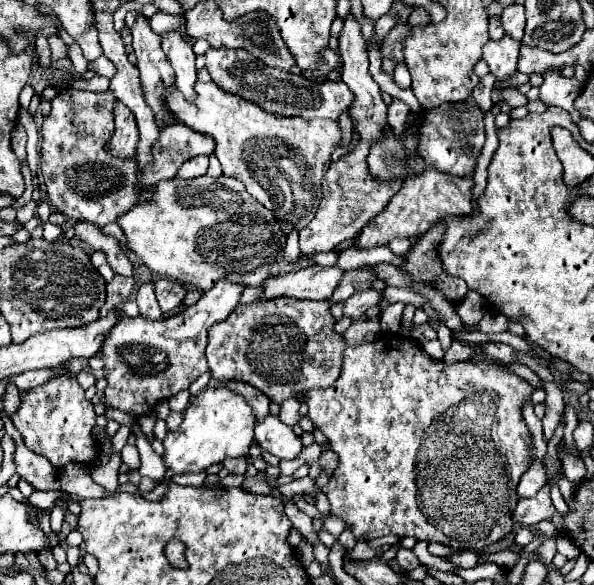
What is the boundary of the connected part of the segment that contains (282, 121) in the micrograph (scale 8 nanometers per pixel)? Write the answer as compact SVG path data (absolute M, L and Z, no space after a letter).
M196 81L194 91L194 101L184 99L178 89L168 91L164 97L178 121L194 131L214 137L214 155L222 165L222 173L242 181L246 191L276 215L284 233L304 229L320 203L320 181L328 169L330 155L342 143L338 121L306 121L302 117L268 113L240 95L226 93L214 81Z

